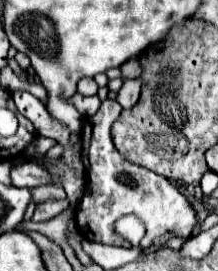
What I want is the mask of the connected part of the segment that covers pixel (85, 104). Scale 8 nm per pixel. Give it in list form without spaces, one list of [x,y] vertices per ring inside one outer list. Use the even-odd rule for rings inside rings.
[[[75,93],[75,95],[69,97],[67,101],[73,103],[73,105],[77,107],[77,111],[79,111],[83,117],[91,117],[91,115],[95,115],[97,109],[99,109],[99,103],[101,103],[97,95],[93,95],[93,97],[85,97],[85,95],[81,95],[81,93]]]

